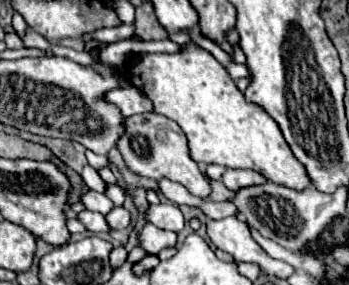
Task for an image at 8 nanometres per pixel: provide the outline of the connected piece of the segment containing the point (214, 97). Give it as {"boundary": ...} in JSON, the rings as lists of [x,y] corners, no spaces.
{"boundary":[[[186,43],[178,53],[140,53],[138,57],[134,85],[152,101],[154,113],[180,125],[196,163],[252,169],[290,189],[310,187],[302,163],[292,155],[276,121],[262,107],[246,103],[228,71],[208,51],[196,43]]]}

